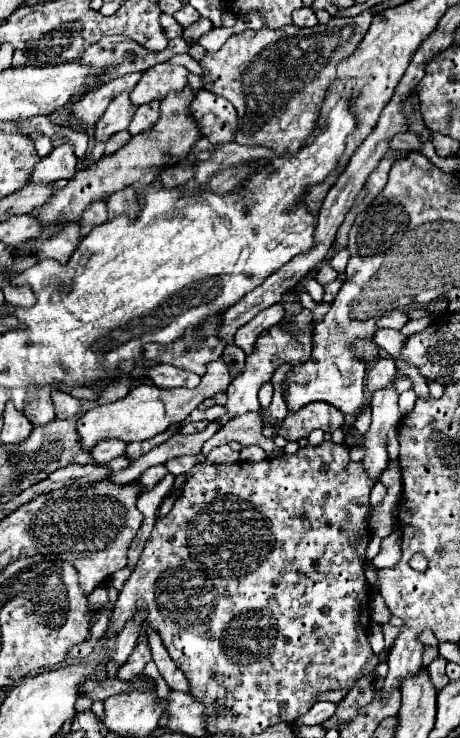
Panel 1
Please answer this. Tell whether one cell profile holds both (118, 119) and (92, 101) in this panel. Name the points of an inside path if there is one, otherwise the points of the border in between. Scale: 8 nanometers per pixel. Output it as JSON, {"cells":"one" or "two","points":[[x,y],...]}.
{"cells":"two","points":[[96,125],[114,97],[117,97],[124,91],[130,93]]}

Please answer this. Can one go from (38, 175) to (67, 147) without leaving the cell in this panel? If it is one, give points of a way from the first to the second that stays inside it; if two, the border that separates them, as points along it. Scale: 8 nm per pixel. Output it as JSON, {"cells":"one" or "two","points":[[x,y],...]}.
{"cells":"one","points":[[55,158]]}

